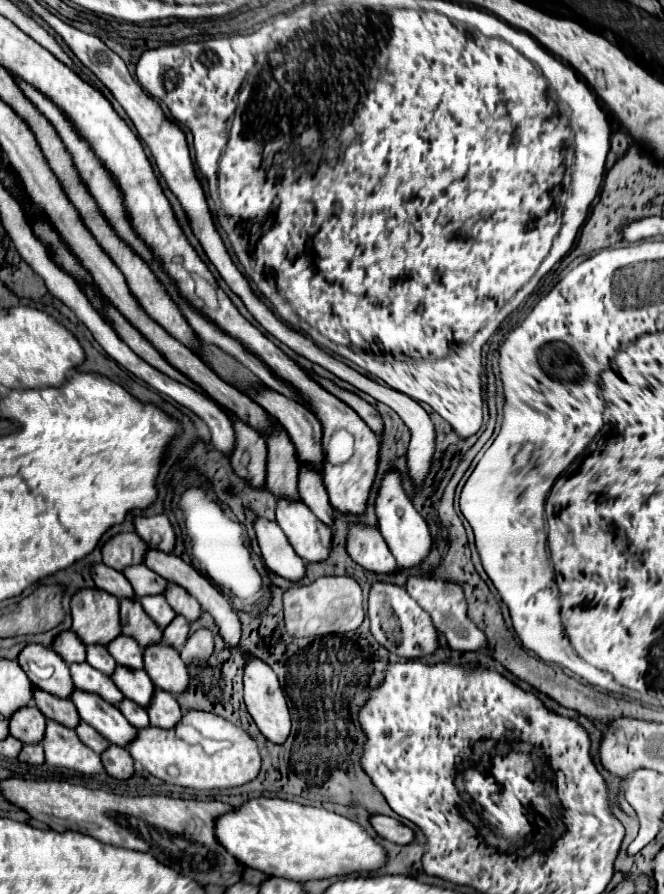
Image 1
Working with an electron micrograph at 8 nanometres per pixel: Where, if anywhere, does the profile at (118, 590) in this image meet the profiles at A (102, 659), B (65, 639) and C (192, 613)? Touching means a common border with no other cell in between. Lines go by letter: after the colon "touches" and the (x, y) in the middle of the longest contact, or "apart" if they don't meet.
A: apart
B: apart
C: apart

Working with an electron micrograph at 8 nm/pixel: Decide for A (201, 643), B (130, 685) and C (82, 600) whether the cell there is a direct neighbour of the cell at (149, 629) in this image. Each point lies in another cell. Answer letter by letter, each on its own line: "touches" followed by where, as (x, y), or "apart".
A: apart
B: apart
C: touches (119, 618)

